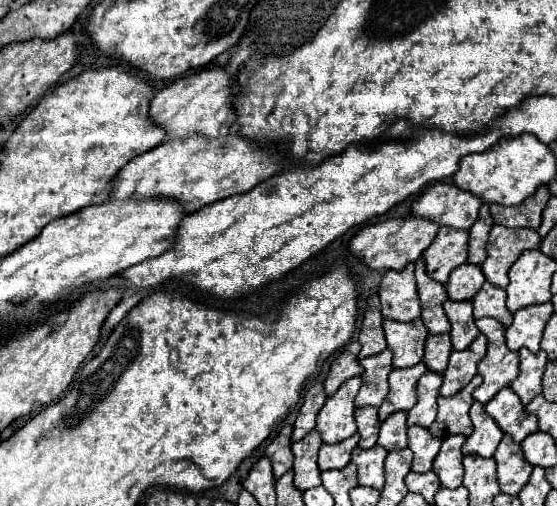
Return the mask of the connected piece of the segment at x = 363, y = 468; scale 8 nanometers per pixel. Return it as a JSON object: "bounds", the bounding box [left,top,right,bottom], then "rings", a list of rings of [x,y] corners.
{"bounds":[352,444,386,490],"rings":[[[378,444],[370,450],[362,450],[362,448],[352,450],[352,462],[358,468],[358,484],[360,486],[370,486],[370,488],[382,490],[384,458],[386,458],[386,450]]]}

